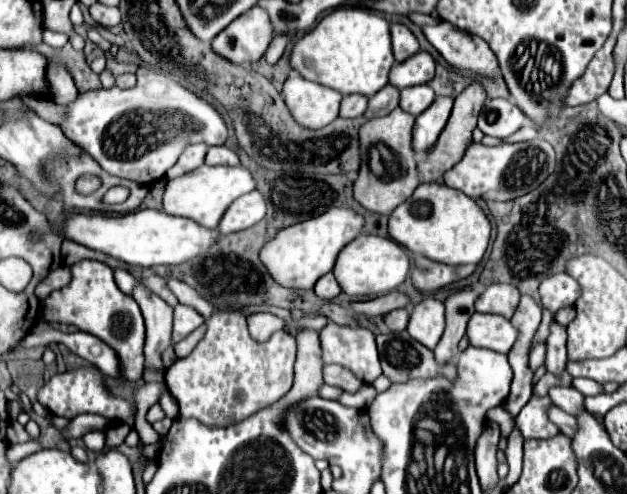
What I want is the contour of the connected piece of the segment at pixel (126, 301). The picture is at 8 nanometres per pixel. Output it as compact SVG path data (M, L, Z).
M80 261L70 267L72 269L72 281L54 293L50 293L48 299L42 303L42 317L48 323L68 323L76 325L80 331L86 331L98 339L102 339L106 345L110 345L120 361L120 383L136 383L142 379L144 369L144 319L140 313L138 303L124 295L116 283L112 269L100 261Z

